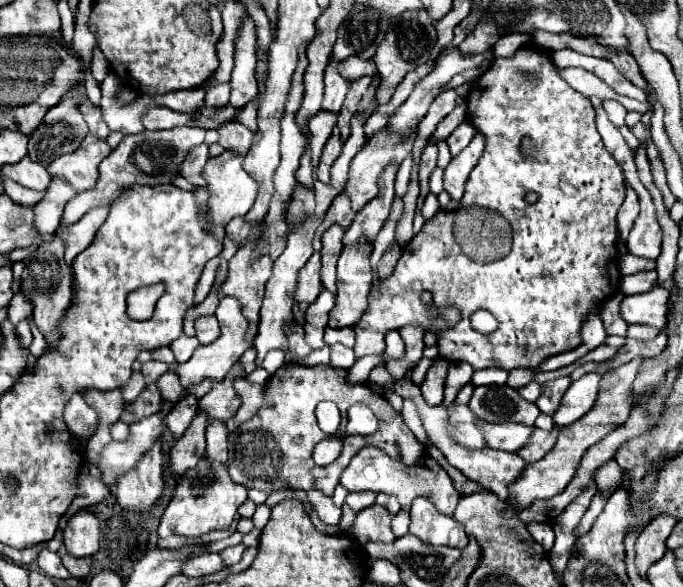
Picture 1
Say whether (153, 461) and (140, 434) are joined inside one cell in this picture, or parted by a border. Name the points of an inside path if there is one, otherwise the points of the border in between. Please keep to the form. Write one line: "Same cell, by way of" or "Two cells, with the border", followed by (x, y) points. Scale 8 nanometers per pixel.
Two cells, with the border (114, 487), (121, 475), (136, 467), (137, 463), (146, 455), (146, 452), (149, 452), (150, 448), (153, 448), (153, 445), (158, 440), (161, 441)

